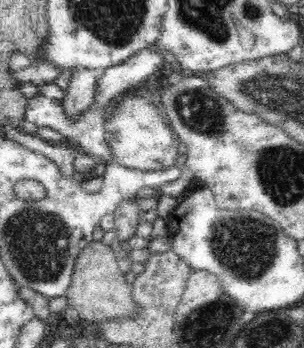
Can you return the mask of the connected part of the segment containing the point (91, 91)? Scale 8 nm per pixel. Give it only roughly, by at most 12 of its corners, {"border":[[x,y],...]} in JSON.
{"border":[[75,68],[63,105],[66,118],[82,118],[97,95],[93,71]]}

